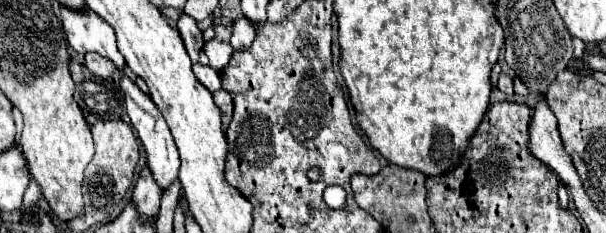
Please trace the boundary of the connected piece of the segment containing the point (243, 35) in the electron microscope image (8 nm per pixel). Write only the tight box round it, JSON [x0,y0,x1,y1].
[230,16,256,52]

